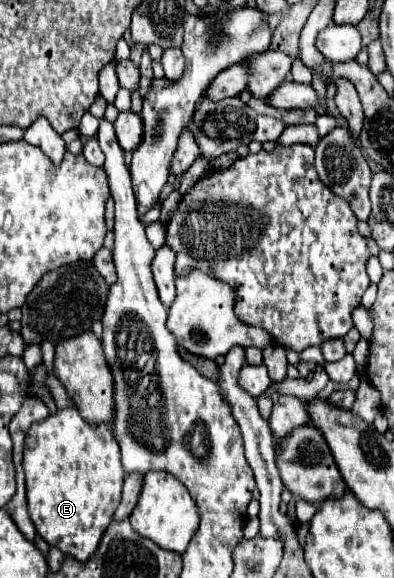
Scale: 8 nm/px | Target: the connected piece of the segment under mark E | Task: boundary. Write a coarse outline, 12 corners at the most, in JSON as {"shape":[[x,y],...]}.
{"shape":[[75,406],[25,438],[29,518],[89,560],[121,502],[111,426]]}

